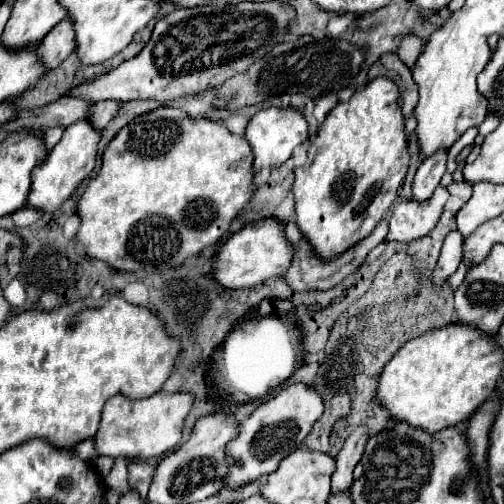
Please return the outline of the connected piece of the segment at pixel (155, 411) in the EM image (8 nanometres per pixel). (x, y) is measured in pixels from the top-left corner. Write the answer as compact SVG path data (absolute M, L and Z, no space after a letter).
M166 393L144 399L130 399L126 395L114 395L102 409L100 429L94 435L96 449L100 455L108 457L156 457L172 451L182 439L184 419L194 405L192 393Z

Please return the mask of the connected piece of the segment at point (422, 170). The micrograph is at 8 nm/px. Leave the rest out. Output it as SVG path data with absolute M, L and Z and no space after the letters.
M440 149L434 155L424 157L422 165L416 171L414 185L412 185L416 201L424 201L432 197L434 189L440 185L442 175L446 173L446 161L448 161L448 149Z

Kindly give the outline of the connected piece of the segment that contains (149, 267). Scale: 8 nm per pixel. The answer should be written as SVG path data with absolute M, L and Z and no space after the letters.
M158 107L158 109L150 111L150 113L144 113L144 115L136 117L132 123L124 125L120 129L120 133L106 147L100 173L88 183L84 195L78 201L78 215L82 219L82 225L80 225L80 231L78 231L78 239L86 247L88 257L100 259L100 261L108 263L110 267L114 267L118 271L146 273L146 271L156 271L156 269L160 269L164 265L178 267L188 257L198 255L204 247L216 245L224 237L224 233L230 229L232 221L238 217L238 213L246 207L246 203L254 195L254 175L256 175L256 171L254 171L254 153L252 153L252 147L248 145L248 141L246 141L244 135L230 133L220 121L212 121L212 119L190 119L180 109Z

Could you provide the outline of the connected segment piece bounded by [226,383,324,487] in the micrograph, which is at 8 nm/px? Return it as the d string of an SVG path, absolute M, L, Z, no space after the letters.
M304 383L290 385L282 389L278 395L264 401L250 415L250 419L240 423L238 439L234 443L228 443L228 455L234 459L234 463L230 465L226 485L240 487L276 471L278 463L302 445L304 437L310 433L312 425L320 419L322 413L324 413L322 395L318 395L312 387Z

